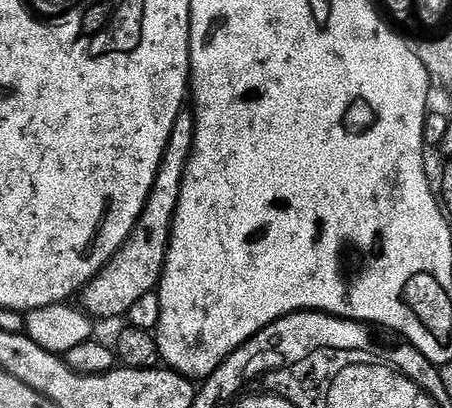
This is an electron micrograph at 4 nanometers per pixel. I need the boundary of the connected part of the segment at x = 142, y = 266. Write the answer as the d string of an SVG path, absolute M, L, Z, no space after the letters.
M183 111L172 127L172 135L168 141L166 154L158 168L156 183L150 192L150 200L146 202L146 210L142 212L138 225L130 232L121 251L86 284L80 294L81 308L91 317L122 317L129 314L131 307L142 296L155 292L162 279L166 266L166 256L170 246L170 232L174 226L176 207L180 199L180 187L184 183L186 163L192 155L194 146L194 113Z

